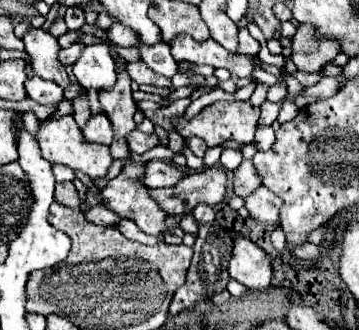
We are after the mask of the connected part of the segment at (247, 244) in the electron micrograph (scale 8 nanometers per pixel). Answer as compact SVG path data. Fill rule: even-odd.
M246 236L234 238L234 252L230 254L228 274L246 288L268 288L272 282L272 266L268 254Z

